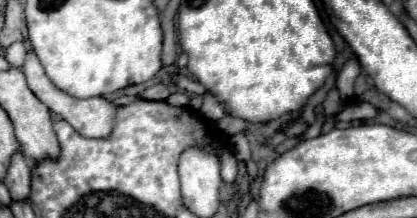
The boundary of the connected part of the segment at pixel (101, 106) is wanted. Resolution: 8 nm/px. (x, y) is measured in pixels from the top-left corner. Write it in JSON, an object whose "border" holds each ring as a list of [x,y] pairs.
{"border":[[[28,51],[26,59],[24,59],[24,67],[22,73],[26,75],[28,87],[32,89],[32,93],[56,115],[60,115],[64,121],[68,121],[80,135],[84,137],[106,137],[112,129],[112,113],[116,113],[116,105],[112,105],[108,99],[104,97],[90,97],[90,99],[76,99],[64,91],[60,91],[44,73],[44,67],[40,65],[36,53]]]}

